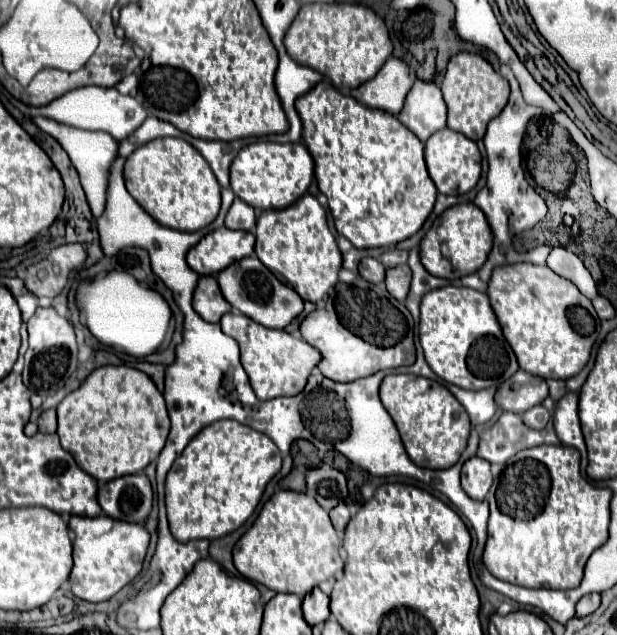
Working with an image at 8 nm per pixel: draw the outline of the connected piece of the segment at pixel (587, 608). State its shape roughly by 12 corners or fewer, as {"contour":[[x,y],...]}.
{"contour":[[592,592],[578,600],[576,616],[588,616],[600,606],[600,594]]}

